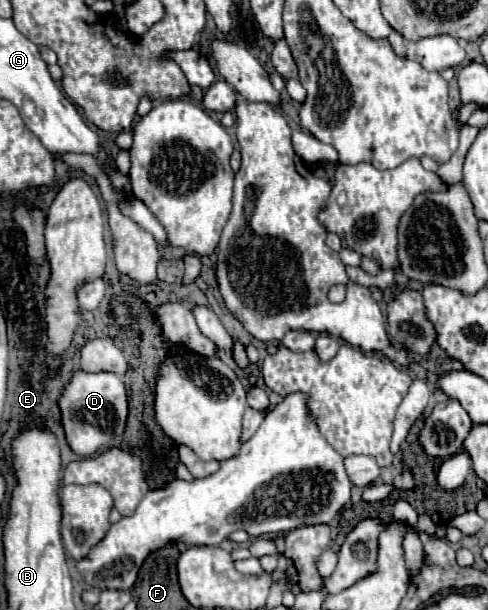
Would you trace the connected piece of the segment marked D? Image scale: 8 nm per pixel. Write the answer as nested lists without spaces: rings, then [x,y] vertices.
[[[73,372],[71,380],[59,394],[61,424],[69,448],[79,458],[91,458],[103,450],[115,446],[125,432],[127,422],[127,394],[123,378],[111,372]]]

